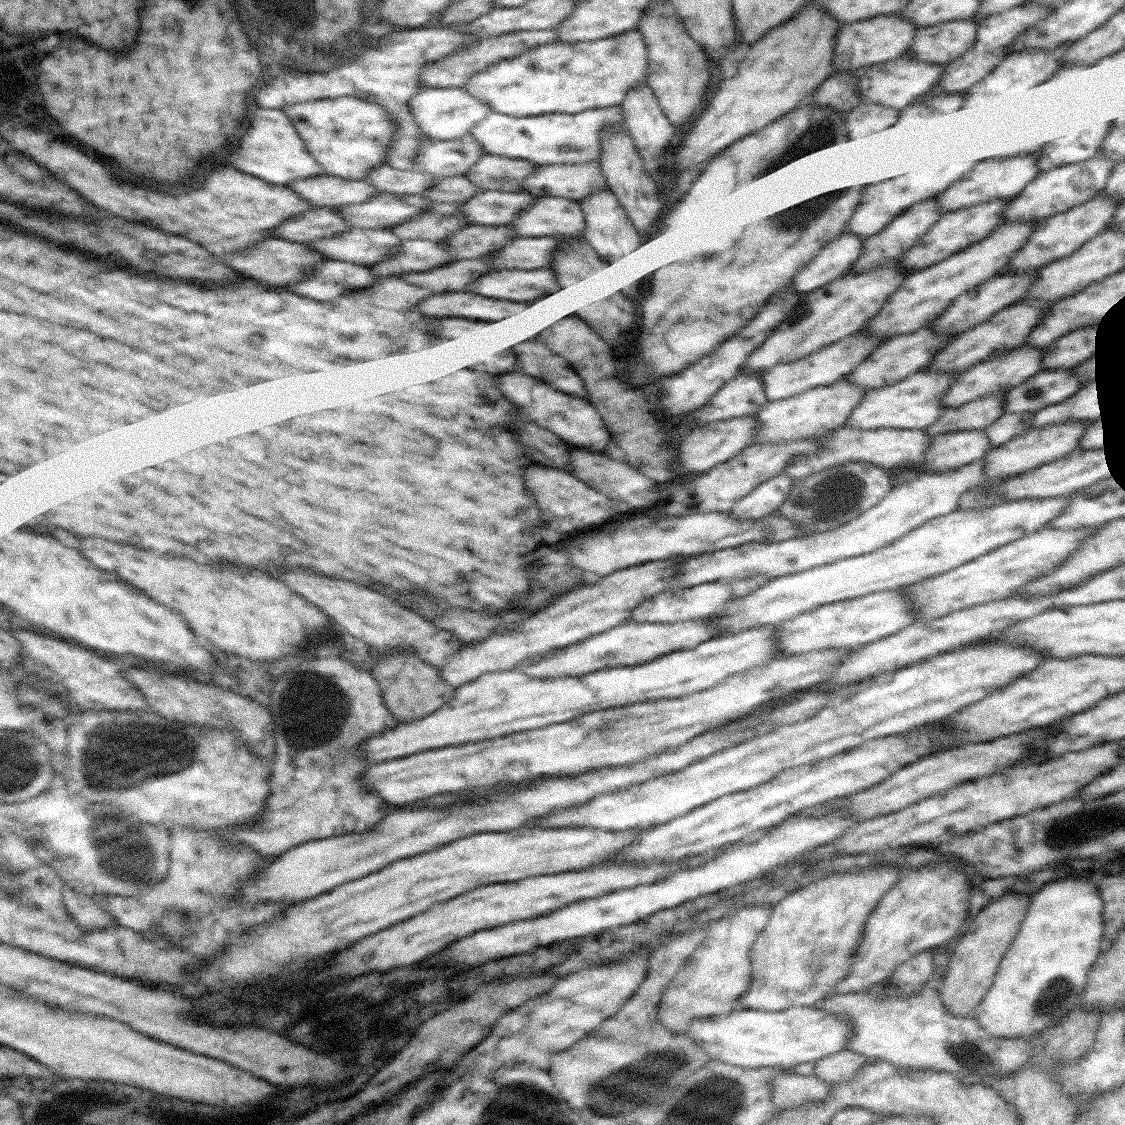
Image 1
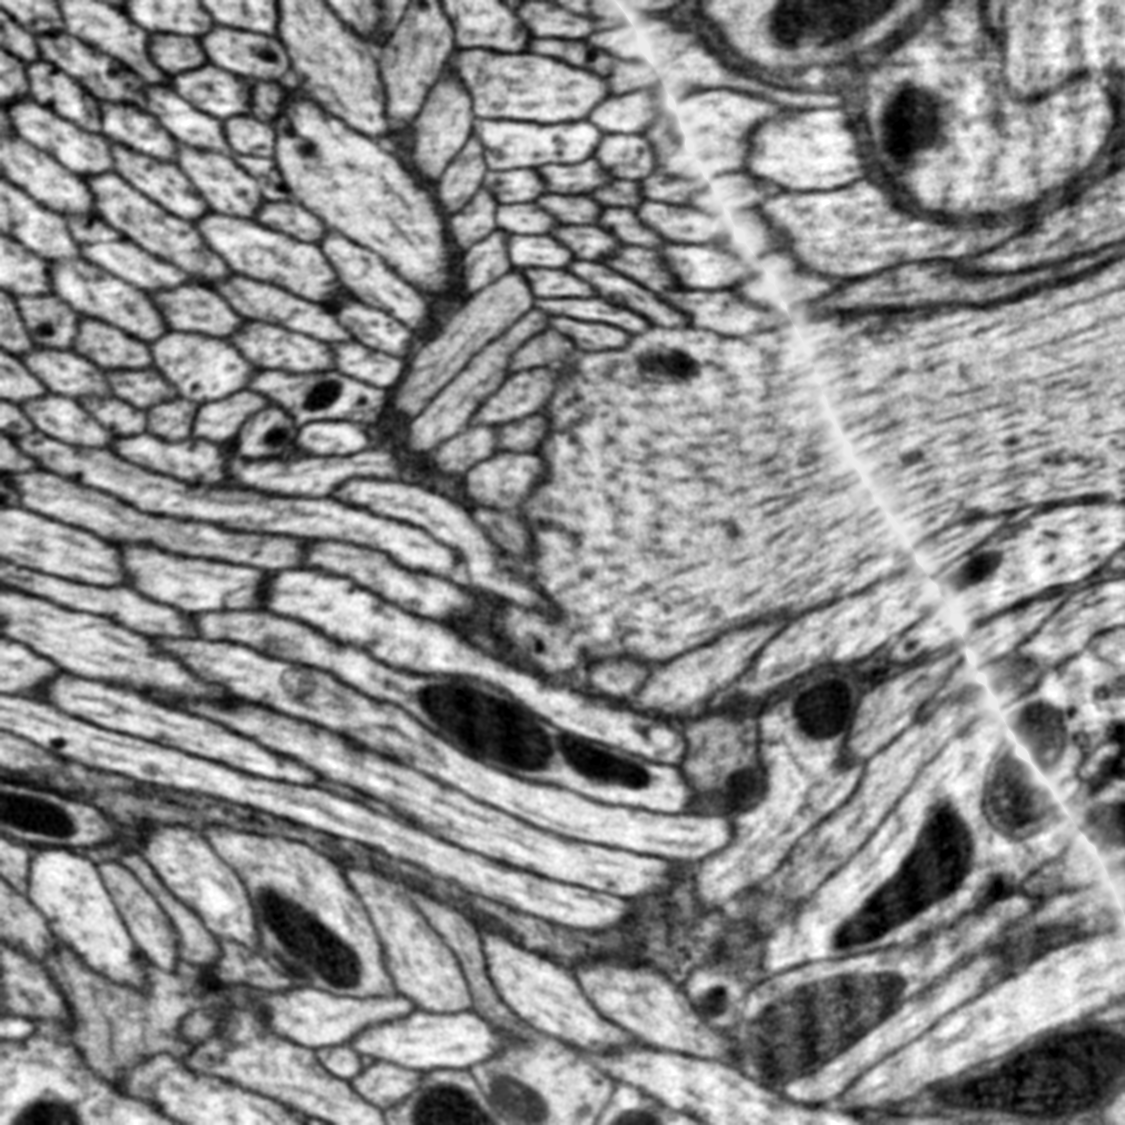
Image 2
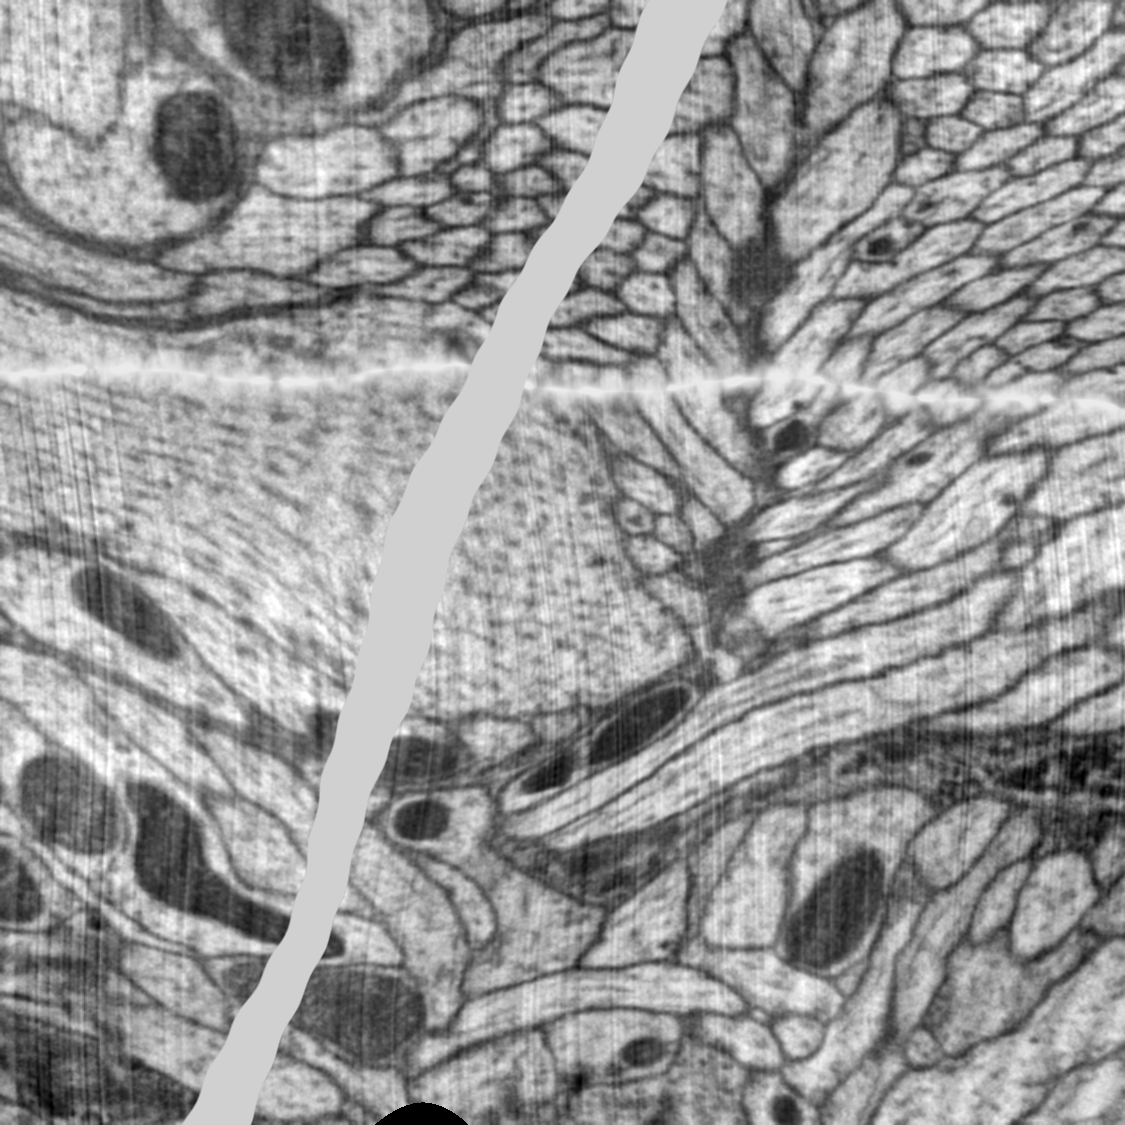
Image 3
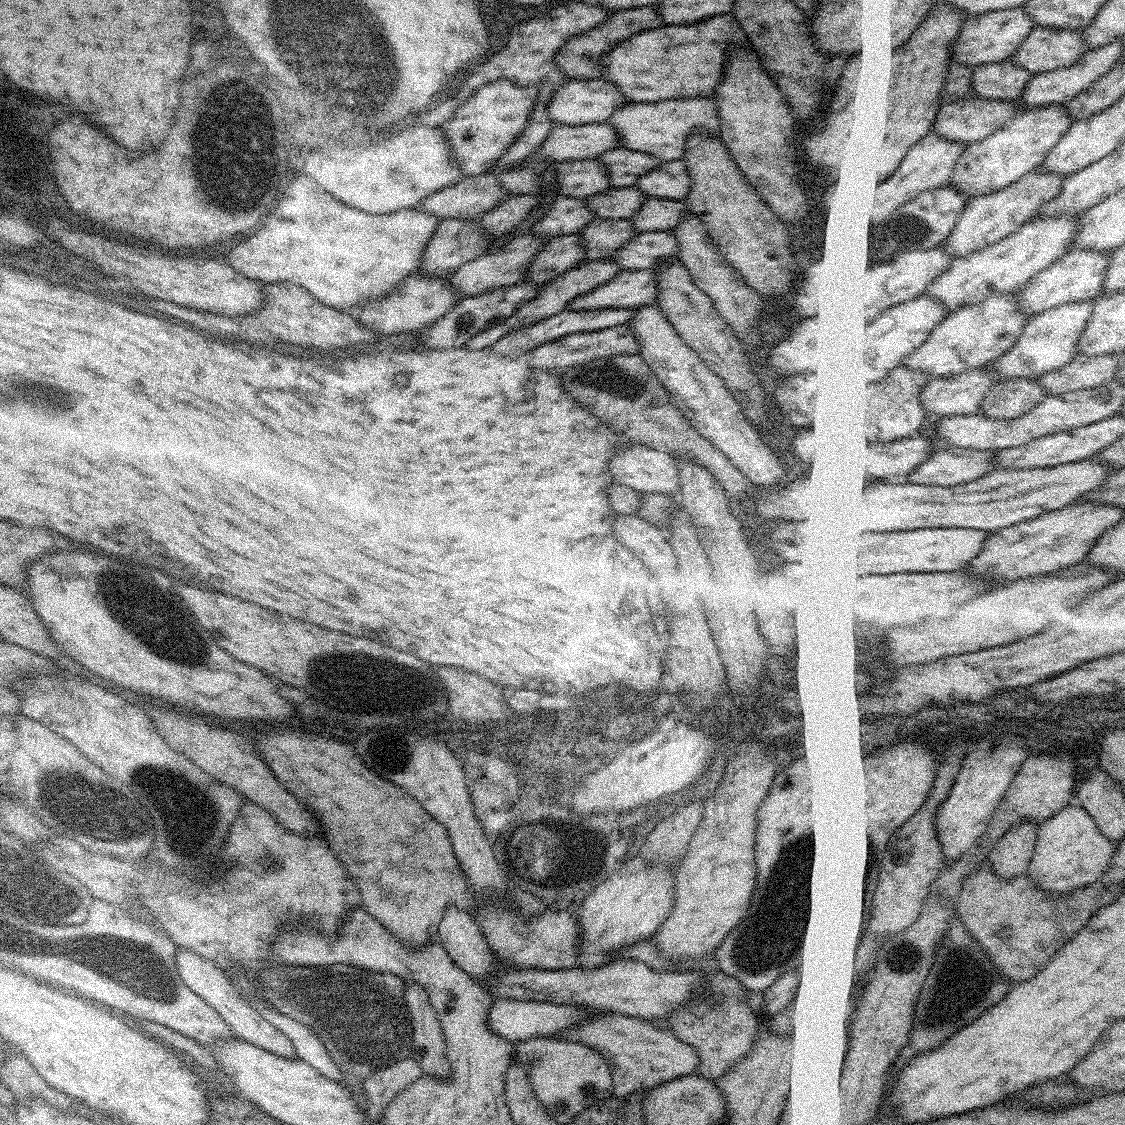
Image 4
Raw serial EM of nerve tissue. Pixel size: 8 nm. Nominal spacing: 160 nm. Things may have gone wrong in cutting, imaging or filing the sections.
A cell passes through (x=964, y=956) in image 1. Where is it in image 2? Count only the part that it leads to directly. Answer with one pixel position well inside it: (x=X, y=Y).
(x=153, y=931)

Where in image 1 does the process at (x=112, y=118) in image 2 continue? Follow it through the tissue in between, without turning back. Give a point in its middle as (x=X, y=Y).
(x=1001, y=179)

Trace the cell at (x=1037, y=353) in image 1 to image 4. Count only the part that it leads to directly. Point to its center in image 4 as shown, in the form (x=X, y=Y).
(x=1114, y=322)

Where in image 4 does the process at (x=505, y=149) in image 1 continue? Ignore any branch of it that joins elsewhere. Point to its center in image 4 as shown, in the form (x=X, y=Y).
(x=662, y=130)

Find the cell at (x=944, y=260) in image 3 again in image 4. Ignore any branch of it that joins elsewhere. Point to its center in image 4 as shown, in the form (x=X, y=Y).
(x=982, y=221)

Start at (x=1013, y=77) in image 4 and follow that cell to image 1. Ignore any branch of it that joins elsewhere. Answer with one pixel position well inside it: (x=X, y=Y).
(x=896, y=84)

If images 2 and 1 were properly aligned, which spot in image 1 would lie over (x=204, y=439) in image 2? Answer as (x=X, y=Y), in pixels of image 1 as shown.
(x=928, y=456)

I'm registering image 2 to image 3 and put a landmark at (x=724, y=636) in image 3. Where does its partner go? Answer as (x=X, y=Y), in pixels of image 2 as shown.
(x=379, y=628)

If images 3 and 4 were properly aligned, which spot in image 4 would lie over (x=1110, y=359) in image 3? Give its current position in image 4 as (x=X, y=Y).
(x=1124, y=424)

